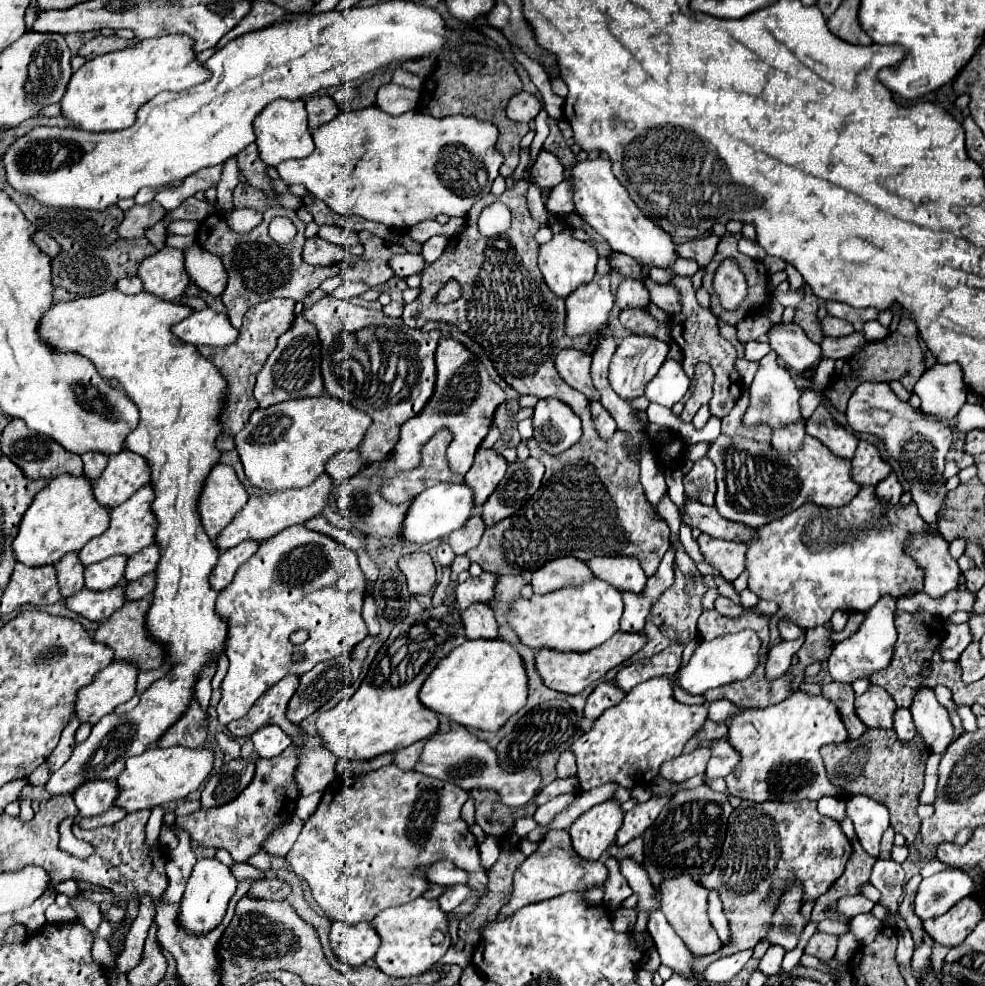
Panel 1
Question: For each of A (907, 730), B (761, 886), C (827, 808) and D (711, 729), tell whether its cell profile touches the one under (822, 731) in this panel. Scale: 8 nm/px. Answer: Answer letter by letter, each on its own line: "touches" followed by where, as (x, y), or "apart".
A: apart
B: touches (779, 800)
C: touches (832, 796)
D: touches (728, 729)

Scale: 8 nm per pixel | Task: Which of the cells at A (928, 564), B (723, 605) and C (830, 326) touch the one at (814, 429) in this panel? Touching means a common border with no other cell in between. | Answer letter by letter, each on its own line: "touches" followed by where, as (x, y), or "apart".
A: apart
B: apart
C: apart

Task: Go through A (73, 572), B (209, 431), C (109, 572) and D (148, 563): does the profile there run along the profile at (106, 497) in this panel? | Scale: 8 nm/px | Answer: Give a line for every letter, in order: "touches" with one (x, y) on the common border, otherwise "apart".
A: apart
B: touches (144, 460)
C: apart
D: apart

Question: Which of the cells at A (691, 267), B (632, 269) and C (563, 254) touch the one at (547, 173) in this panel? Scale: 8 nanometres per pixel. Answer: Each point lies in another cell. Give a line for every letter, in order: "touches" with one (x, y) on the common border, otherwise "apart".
A: apart
B: apart
C: apart

